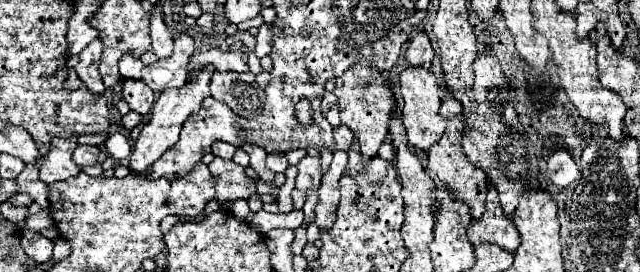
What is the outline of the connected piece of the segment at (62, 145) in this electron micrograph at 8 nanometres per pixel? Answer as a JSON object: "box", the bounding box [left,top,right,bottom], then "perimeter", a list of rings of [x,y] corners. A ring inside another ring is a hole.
{"box":[41,135,81,183],"perimeter":[[[79,135],[67,137],[67,139],[53,139],[49,153],[43,157],[41,163],[41,181],[43,183],[55,183],[55,181],[65,181],[69,177],[75,177],[81,169],[75,165],[71,159],[73,149],[77,147]]]}

